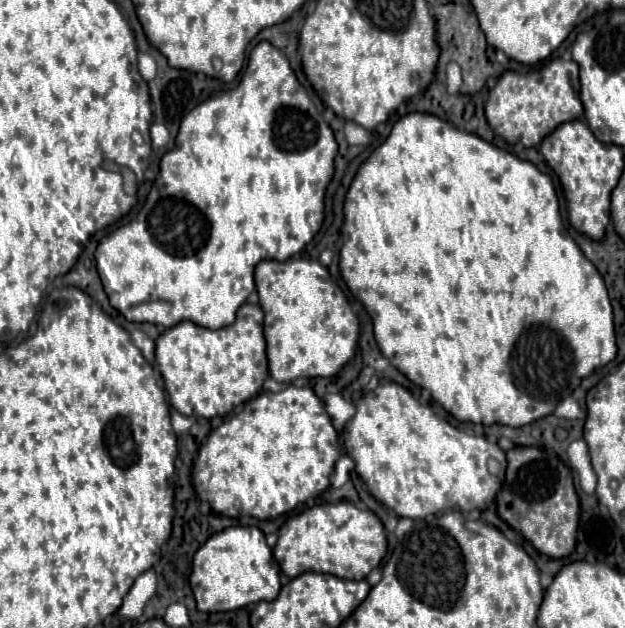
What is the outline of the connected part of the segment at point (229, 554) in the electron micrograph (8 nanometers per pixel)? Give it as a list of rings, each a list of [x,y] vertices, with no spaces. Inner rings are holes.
[[[232,526],[212,534],[194,554],[190,588],[200,612],[238,610],[260,600],[274,600],[280,592],[280,568],[256,526]]]

